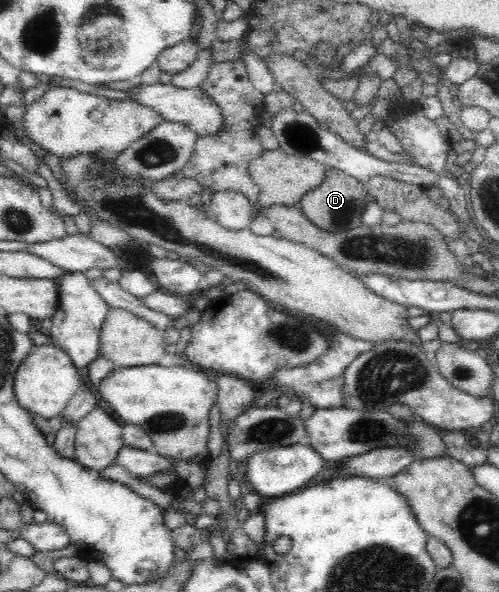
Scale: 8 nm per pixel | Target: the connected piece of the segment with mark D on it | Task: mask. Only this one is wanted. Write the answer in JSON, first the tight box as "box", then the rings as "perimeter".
{"box":[299,167,371,234],"perimeter":[[[329,167],[325,170],[324,180],[307,193],[302,194],[299,203],[303,215],[318,228],[330,234],[340,234],[361,226],[361,214],[365,202],[371,199],[366,184],[358,182],[345,172]]]}

